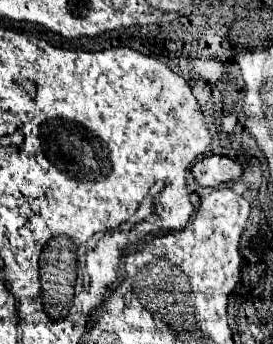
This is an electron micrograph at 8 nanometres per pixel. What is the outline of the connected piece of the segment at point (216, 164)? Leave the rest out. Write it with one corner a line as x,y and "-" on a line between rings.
211,155
205,157
203,161
195,163
193,167
193,175
197,179
199,185
205,187
219,187
221,183
229,183
239,179
243,173
241,165
229,157
221,157
221,155

